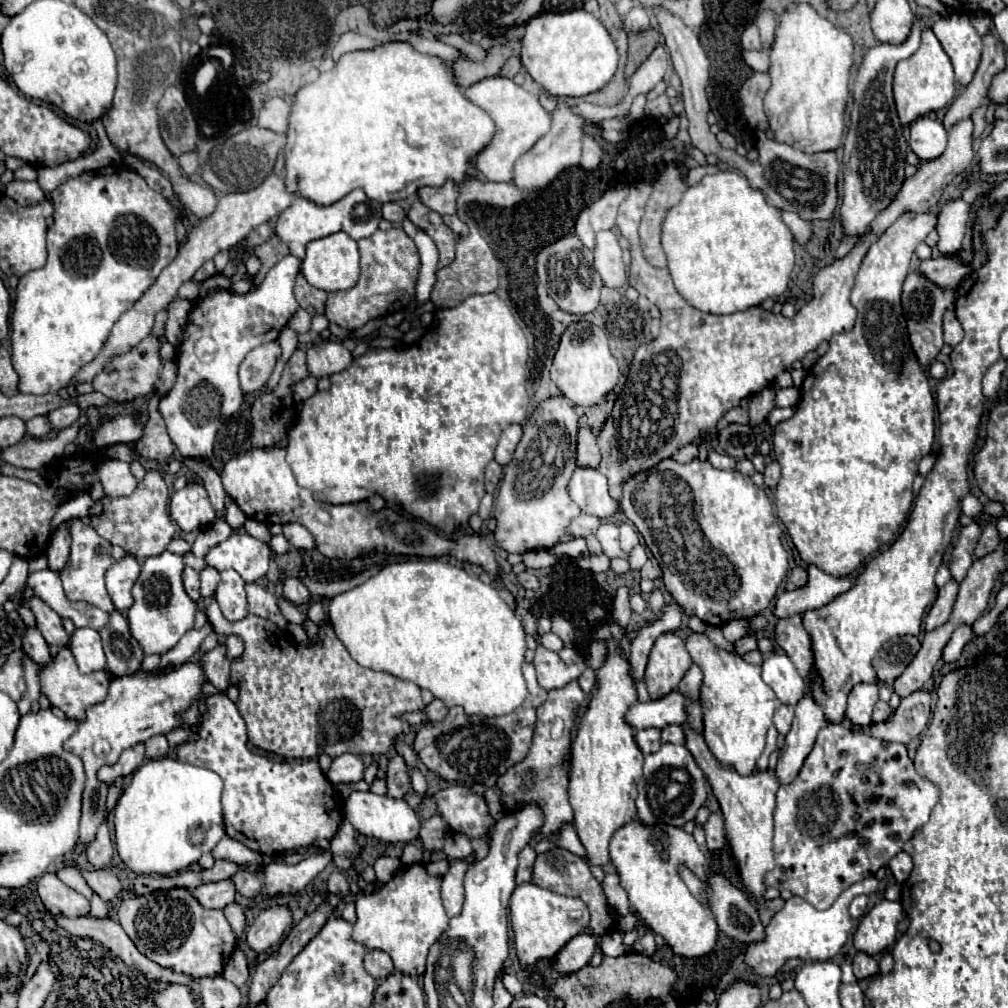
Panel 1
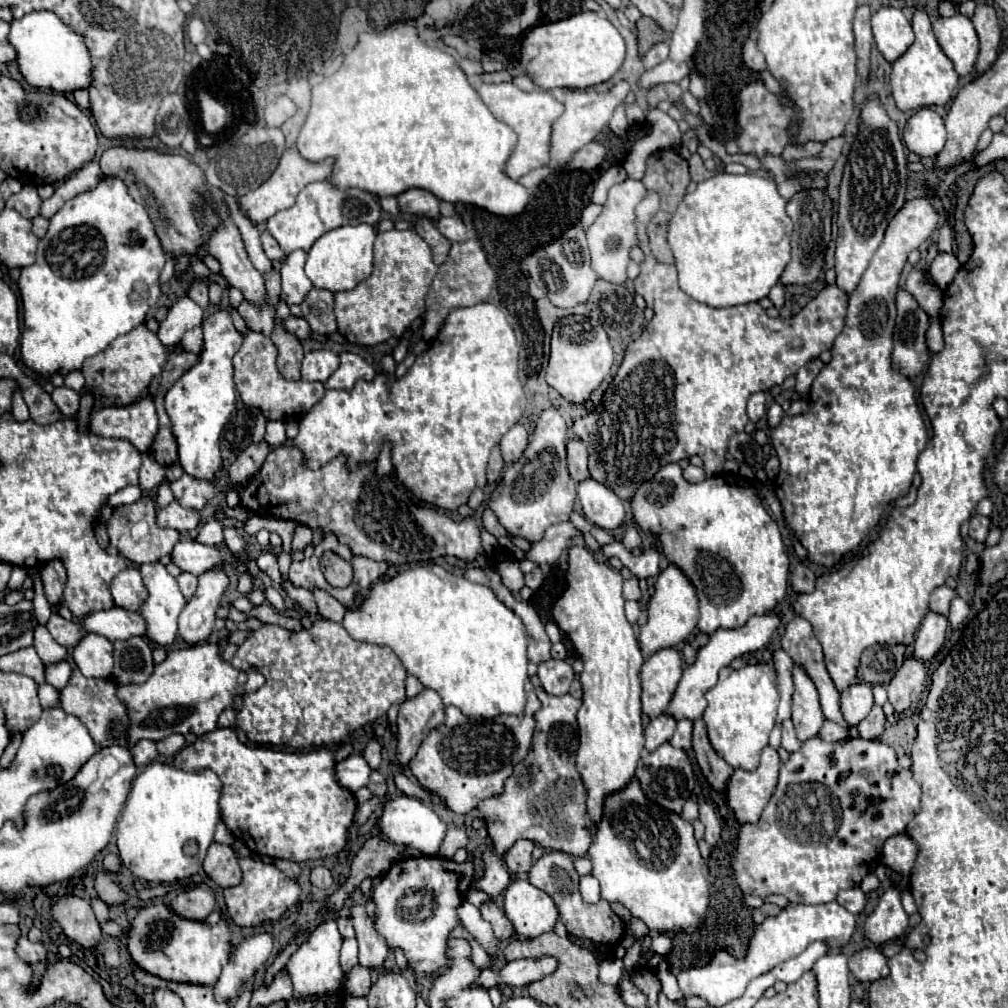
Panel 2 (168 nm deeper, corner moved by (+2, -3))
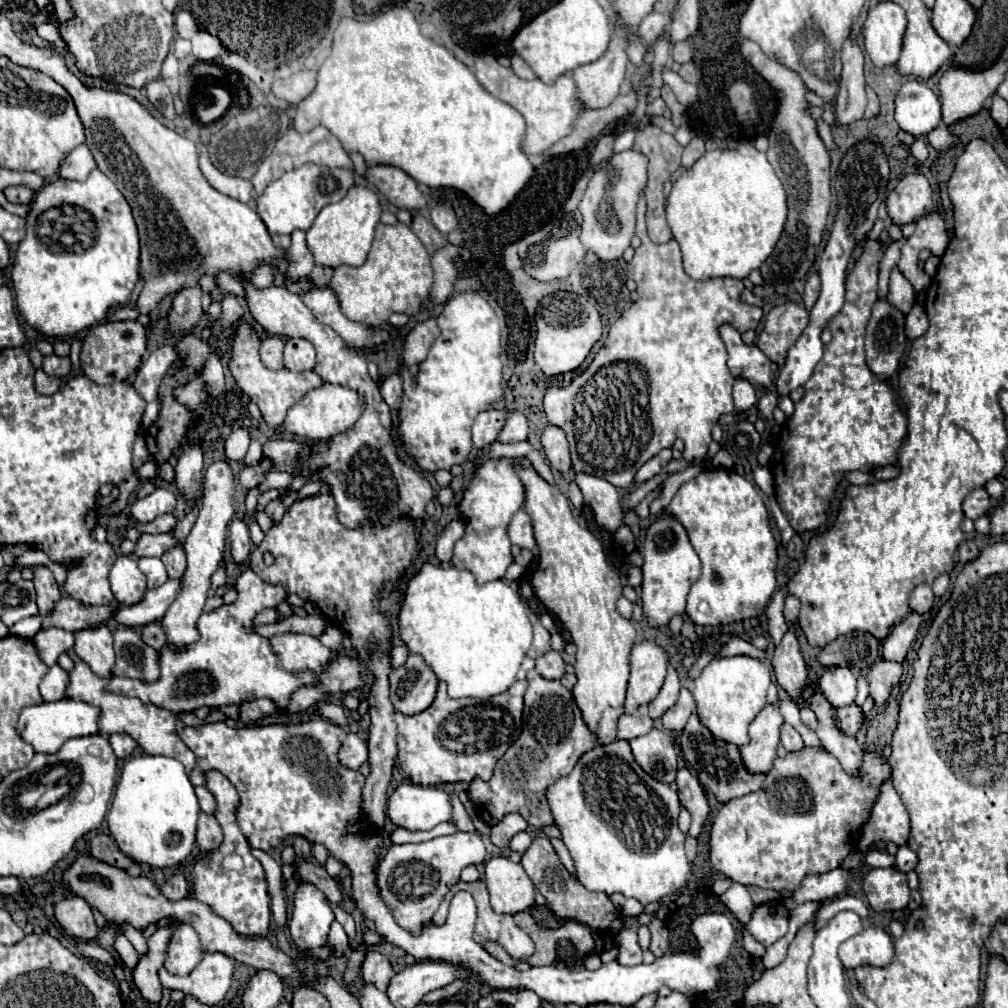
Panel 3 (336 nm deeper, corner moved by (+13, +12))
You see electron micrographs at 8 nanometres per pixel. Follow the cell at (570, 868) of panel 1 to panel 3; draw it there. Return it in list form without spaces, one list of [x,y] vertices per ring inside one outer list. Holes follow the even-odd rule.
[[[539,836],[539,838],[535,838],[531,842],[529,850],[521,858],[521,866],[525,868],[527,876],[535,884],[535,888],[545,896],[547,906],[555,912],[555,916],[577,920],[577,922],[593,928],[593,930],[607,930],[611,926],[611,922],[621,916],[619,910],[613,906],[613,902],[609,900],[607,894],[603,894],[603,892],[589,892],[583,884],[575,882],[569,876],[569,872],[561,864],[561,860],[559,860],[559,856],[557,856],[557,852],[551,846],[551,840],[547,836]]]

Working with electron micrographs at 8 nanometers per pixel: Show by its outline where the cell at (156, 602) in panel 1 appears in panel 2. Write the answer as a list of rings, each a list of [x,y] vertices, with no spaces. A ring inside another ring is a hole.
[[[144,563],[140,565],[140,575],[148,589],[148,599],[140,607],[140,615],[148,623],[146,637],[156,645],[168,647],[178,635],[178,615],[186,605],[176,579],[166,571],[162,563]]]

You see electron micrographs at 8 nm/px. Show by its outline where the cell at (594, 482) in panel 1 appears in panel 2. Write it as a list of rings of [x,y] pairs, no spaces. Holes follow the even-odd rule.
[[[584,479],[578,483],[578,497],[584,515],[602,529],[618,529],[624,521],[624,503],[594,479]]]

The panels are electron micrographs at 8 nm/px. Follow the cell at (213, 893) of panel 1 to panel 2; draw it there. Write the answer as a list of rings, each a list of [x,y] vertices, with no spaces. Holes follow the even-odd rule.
[[[188,887],[174,895],[170,899],[170,909],[176,915],[182,915],[182,919],[194,919],[194,921],[204,921],[212,909],[214,909],[214,897],[206,889],[200,887]]]

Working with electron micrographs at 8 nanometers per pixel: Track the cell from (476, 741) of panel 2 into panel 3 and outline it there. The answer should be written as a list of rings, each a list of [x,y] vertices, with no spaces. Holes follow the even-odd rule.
[[[517,680],[505,694],[493,696],[491,700],[475,700],[475,698],[459,698],[451,700],[447,696],[447,684],[439,682],[435,702],[415,716],[395,714],[397,722],[397,746],[399,746],[399,762],[405,774],[421,786],[437,786],[445,782],[473,782],[475,778],[491,780],[493,768],[497,760],[507,752],[507,748],[515,742],[515,728],[517,738],[521,732],[521,710],[523,710],[523,694],[527,690],[525,680]]]

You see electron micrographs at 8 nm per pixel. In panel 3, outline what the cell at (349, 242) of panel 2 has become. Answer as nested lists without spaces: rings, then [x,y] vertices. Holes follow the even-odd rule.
[[[363,186],[351,188],[351,192],[347,192],[347,196],[341,202],[325,206],[317,214],[313,226],[307,230],[307,248],[313,254],[315,264],[327,268],[337,268],[343,264],[361,266],[371,248],[379,214],[381,214],[381,206],[375,190]]]

